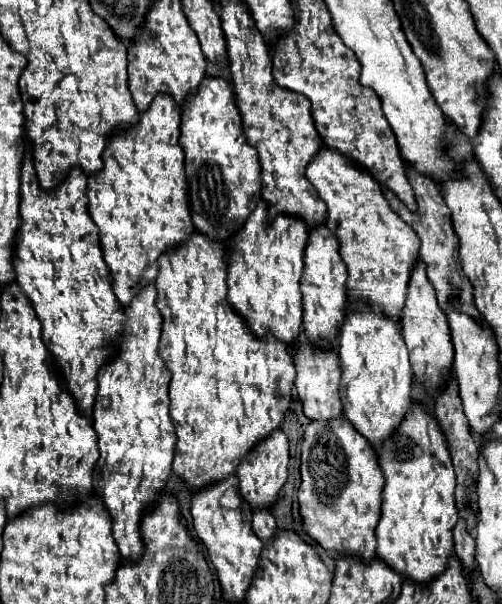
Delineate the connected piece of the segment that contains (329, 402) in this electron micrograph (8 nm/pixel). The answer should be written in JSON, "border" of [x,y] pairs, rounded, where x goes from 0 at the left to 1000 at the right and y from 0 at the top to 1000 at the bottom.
{"border":[[[600,565],[584,581],[584,598],[592,608],[592,627],[588,641],[596,647],[596,661],[604,667],[604,684],[620,694],[647,694],[663,697],[671,690],[683,690],[683,667],[675,657],[675,634],[679,634],[679,604],[675,604],[675,588],[659,581],[635,581],[627,571]]]}

